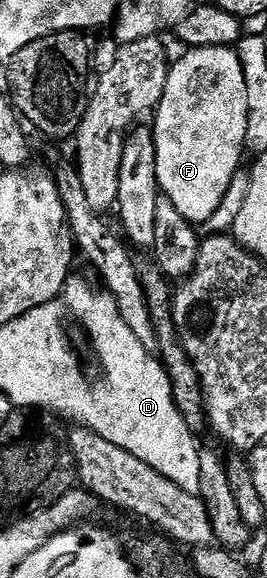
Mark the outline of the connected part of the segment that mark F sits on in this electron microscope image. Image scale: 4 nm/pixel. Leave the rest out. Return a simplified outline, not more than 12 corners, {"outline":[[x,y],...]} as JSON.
{"outline":[[194,47],[159,115],[160,190],[187,222],[225,203],[246,154],[240,54]]}

